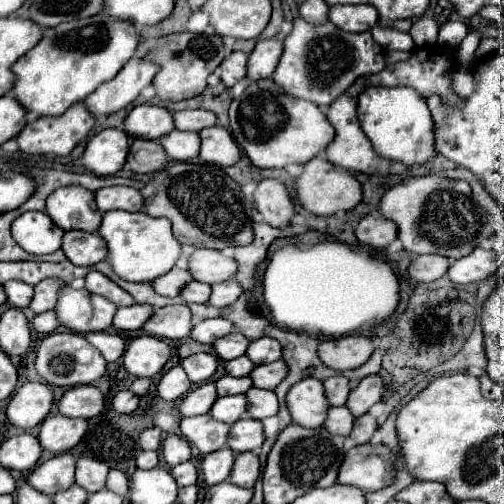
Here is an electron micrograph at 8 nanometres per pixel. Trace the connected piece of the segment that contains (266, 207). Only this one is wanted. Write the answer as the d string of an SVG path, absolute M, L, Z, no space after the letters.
M262 180L254 192L254 204L274 228L290 226L290 220L296 214L296 206L280 180Z

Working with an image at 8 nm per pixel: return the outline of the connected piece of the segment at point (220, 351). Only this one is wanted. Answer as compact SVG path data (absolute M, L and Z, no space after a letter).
M232 332L232 334L216 340L216 342L214 342L214 350L216 350L216 354L218 354L222 360L234 360L234 358L246 354L248 344L250 344L250 342L248 342L248 338L246 338L244 334Z

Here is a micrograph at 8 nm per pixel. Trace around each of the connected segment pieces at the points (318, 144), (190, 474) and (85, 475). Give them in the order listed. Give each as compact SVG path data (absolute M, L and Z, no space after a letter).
M272 78L250 82L242 96L230 104L230 128L238 146L258 168L284 168L288 164L306 164L334 140L334 128L324 112L308 100L286 94Z
M182 462L182 464L174 466L172 468L172 476L176 478L178 486L184 486L180 482L194 482L196 484L196 480L198 480L198 472L196 472L196 468L194 468L192 462Z
M82 456L76 464L76 484L88 492L98 492L106 486L108 472L110 468L104 462Z

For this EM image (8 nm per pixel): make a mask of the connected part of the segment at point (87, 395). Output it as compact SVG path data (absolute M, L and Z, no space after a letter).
M74 386L58 402L58 412L68 418L94 418L104 410L104 394L94 386Z

